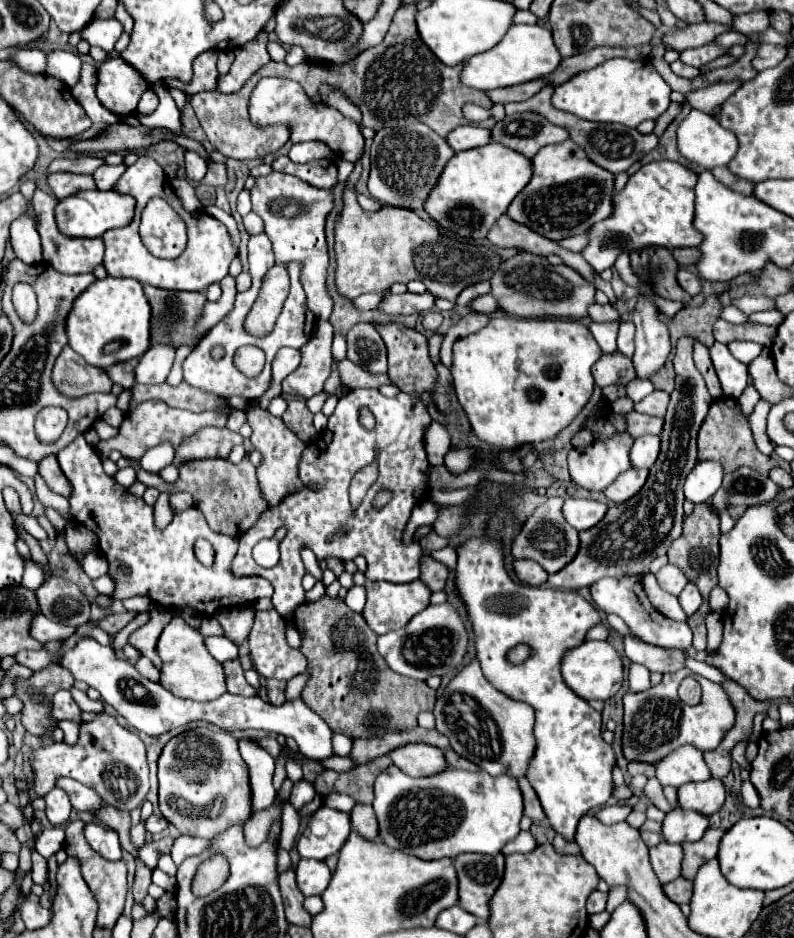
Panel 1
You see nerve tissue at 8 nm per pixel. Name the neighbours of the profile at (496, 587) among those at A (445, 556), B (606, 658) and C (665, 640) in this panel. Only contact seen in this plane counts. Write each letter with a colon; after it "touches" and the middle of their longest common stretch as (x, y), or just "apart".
A: touches (456, 559)
B: touches (563, 677)
C: touches (596, 608)

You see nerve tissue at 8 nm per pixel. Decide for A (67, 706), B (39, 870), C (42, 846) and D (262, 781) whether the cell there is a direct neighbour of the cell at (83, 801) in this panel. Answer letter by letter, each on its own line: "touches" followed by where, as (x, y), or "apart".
A: apart
B: apart
C: apart
D: apart

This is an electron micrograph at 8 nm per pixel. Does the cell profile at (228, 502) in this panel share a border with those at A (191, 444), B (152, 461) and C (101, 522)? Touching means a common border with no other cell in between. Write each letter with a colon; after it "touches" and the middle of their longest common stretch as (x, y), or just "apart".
A: touches (202, 457)
B: touches (147, 469)
C: touches (209, 526)

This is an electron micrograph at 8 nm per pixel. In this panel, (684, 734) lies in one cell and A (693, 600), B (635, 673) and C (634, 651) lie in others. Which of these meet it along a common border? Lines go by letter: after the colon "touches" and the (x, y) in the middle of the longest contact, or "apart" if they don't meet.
A: apart
B: touches (643, 691)
C: touches (673, 671)

